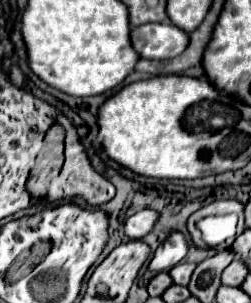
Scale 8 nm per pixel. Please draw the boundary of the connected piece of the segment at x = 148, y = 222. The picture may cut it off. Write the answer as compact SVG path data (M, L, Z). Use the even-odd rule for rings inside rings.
M151 208L141 210L141 212L133 214L133 216L129 216L129 218L125 220L125 234L127 234L129 238L133 238L133 240L139 240L139 238L147 236L147 234L153 230L153 226L157 224L159 216L161 216L161 214L159 214L157 210L151 210Z

